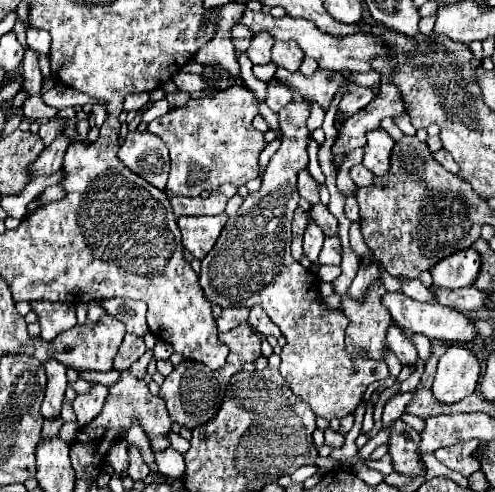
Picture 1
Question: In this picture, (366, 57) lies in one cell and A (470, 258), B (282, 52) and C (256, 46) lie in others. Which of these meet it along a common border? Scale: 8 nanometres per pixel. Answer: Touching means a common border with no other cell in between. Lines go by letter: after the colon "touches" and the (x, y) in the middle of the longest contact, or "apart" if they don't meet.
A: apart
B: touches (295, 42)
C: touches (266, 32)

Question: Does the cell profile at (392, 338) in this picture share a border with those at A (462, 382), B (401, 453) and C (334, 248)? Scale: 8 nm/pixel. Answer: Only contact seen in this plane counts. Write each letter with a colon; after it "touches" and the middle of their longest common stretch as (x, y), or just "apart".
A: apart
B: apart
C: apart

